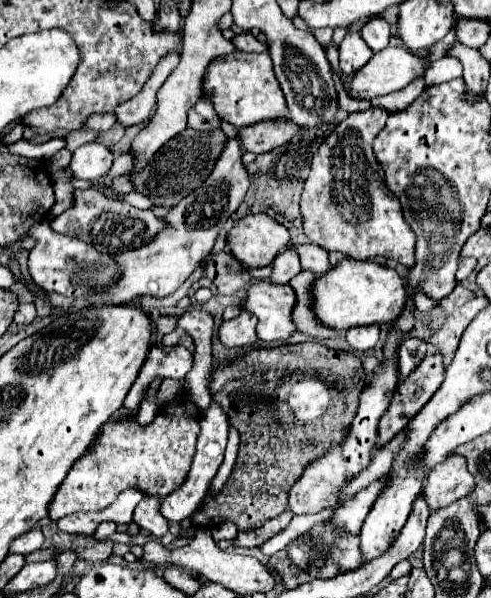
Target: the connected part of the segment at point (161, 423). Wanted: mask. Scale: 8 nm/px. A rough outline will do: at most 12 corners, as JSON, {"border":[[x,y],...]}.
{"border":[[182,396],[154,422],[106,424],[50,504],[104,510],[126,488],[186,480],[200,412]]}

